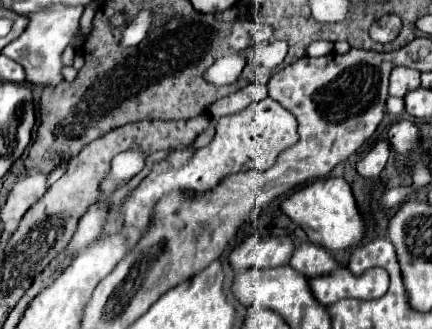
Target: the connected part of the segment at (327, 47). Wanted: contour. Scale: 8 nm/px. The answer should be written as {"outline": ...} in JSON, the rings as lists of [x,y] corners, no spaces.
{"outline":[[[320,40],[312,42],[307,48],[307,56],[310,57],[321,57],[328,55],[334,51],[334,43]]]}

